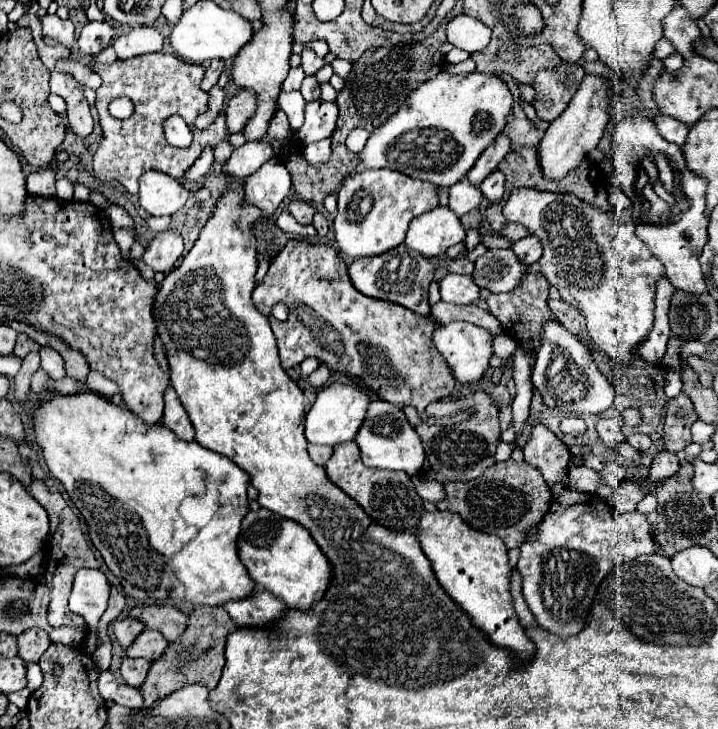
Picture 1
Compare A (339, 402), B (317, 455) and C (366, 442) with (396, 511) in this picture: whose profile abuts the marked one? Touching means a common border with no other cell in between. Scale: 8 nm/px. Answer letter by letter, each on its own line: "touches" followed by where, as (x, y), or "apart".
A: touches (344, 442)
B: touches (330, 456)
C: touches (377, 467)

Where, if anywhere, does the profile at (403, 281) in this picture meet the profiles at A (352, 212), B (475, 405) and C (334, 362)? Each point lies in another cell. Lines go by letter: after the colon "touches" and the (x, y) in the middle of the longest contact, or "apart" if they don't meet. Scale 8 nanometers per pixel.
A: touches (381, 253)
B: apart
C: touches (382, 299)

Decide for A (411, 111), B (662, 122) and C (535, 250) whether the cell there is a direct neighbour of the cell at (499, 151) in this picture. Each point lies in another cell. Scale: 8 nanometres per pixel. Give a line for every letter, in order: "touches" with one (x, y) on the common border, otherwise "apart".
A: touches (483, 152)
B: apart
C: apart

